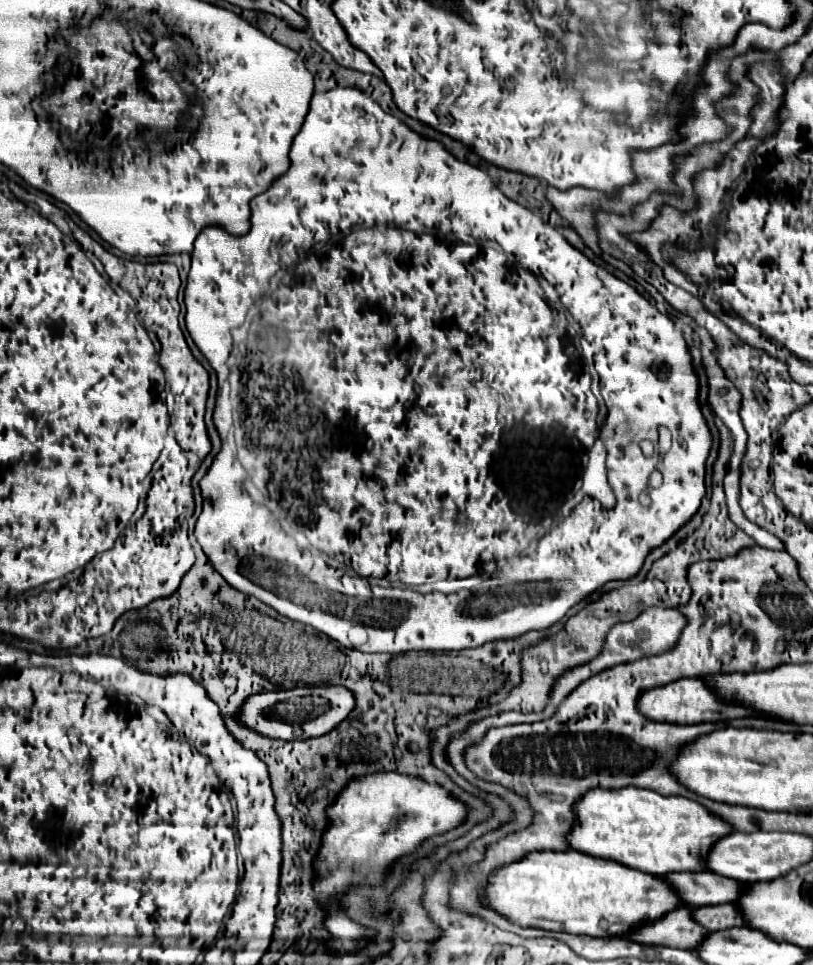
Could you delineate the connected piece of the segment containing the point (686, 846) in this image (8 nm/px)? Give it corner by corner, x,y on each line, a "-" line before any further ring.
623,787
621,791
587,791
577,799
577,823
573,823
573,831
569,831
569,847
593,855
599,859
613,859
629,869
649,871
651,875
665,875
673,871
703,871
703,855
709,847
731,833
731,827
709,813
703,805
685,799
685,797
663,797
649,789
639,787

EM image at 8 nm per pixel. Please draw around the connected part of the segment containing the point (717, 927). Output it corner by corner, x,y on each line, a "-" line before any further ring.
705,905
693,909
693,921
707,931
721,931
725,927
743,927
741,913
735,905

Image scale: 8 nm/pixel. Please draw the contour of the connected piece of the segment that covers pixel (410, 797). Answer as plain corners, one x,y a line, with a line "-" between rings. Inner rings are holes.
377,773
349,783
327,809
327,815
331,825
323,835
323,845
315,859
315,869
321,875
315,895
331,899
345,891
349,883
379,883
393,859
413,853
433,833
457,827
465,819
465,807
445,789
417,777

